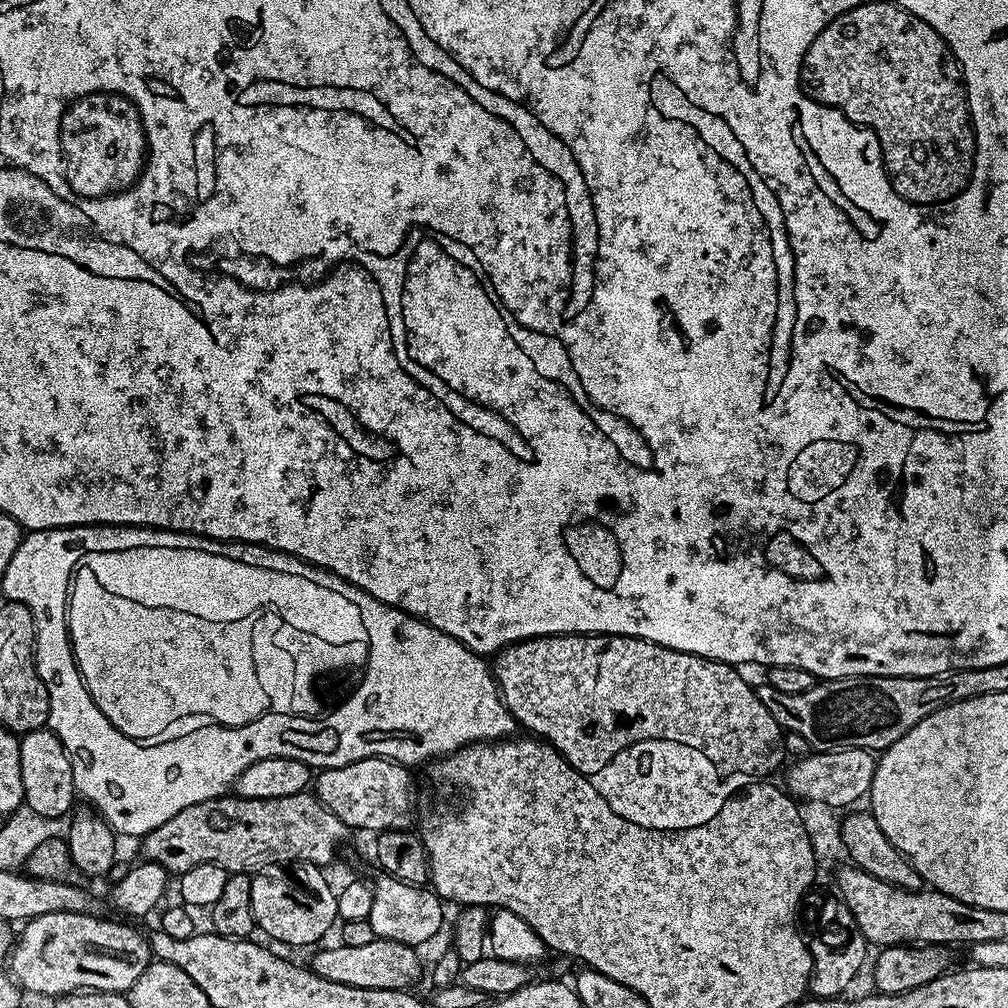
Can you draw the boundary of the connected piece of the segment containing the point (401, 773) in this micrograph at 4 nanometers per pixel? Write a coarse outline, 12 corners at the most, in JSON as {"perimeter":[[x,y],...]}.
{"perimeter":[[382,756],[315,773],[349,830],[408,830],[411,771]]}

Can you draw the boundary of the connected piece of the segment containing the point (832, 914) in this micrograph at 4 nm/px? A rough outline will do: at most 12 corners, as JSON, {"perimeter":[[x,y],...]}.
{"perimeter":[[839,899],[820,908],[811,941],[816,998],[840,998],[870,945]]}

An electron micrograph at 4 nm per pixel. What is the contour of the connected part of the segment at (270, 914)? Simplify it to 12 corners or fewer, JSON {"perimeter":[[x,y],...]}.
{"perimeter":[[283,871],[252,876],[256,928],[280,944],[319,945],[337,923],[323,871],[312,892]]}

